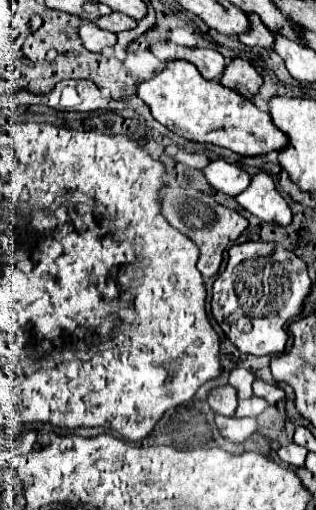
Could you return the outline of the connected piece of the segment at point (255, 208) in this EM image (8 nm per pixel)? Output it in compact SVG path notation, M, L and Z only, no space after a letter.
M255 173L249 187L235 199L245 211L257 215L265 223L277 223L283 227L291 223L291 209L277 193L275 183L267 173Z

